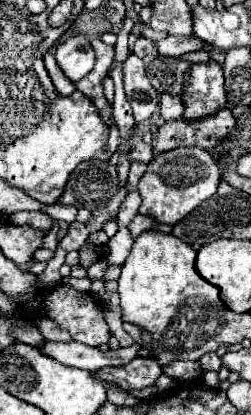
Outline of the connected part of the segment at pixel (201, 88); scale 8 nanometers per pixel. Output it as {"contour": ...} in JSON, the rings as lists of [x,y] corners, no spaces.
{"contour":[[[210,60],[208,64],[194,64],[180,98],[184,102],[182,118],[186,122],[208,118],[220,108],[224,108],[226,90],[222,66],[214,60]]]}

